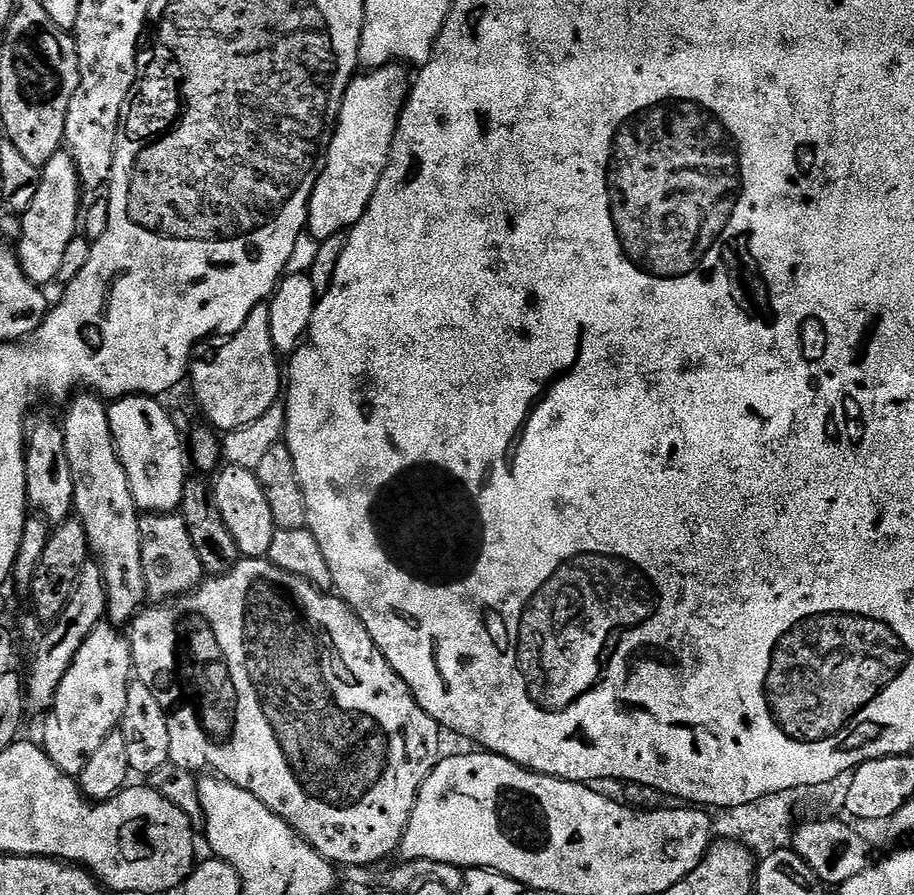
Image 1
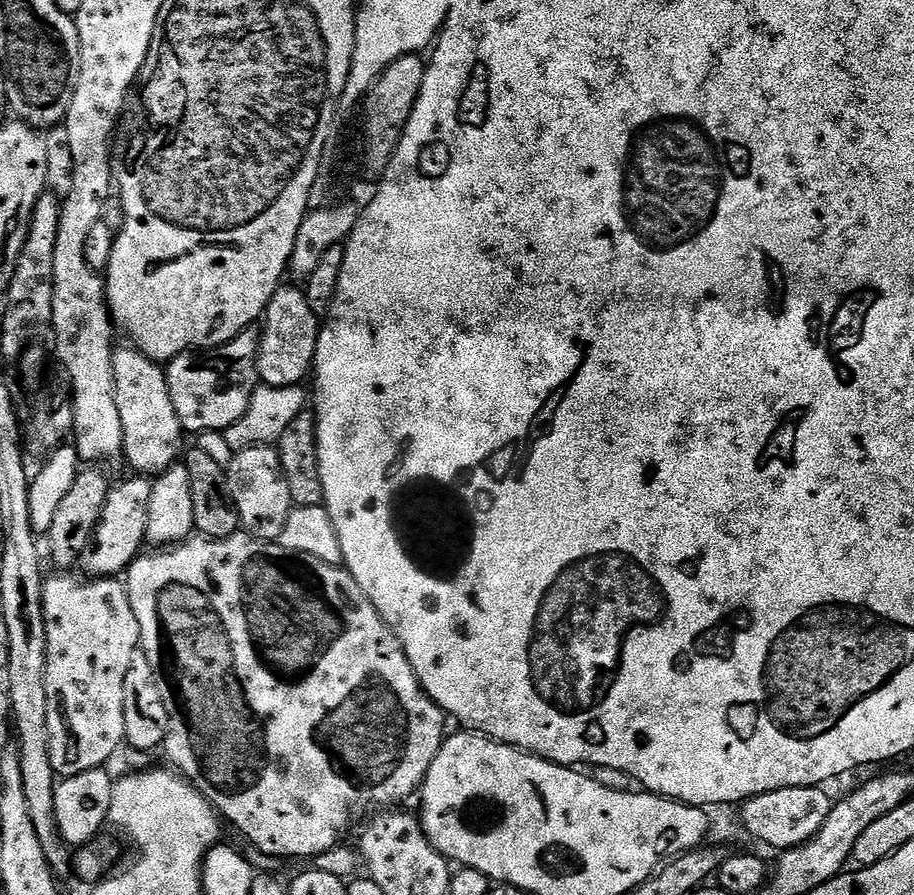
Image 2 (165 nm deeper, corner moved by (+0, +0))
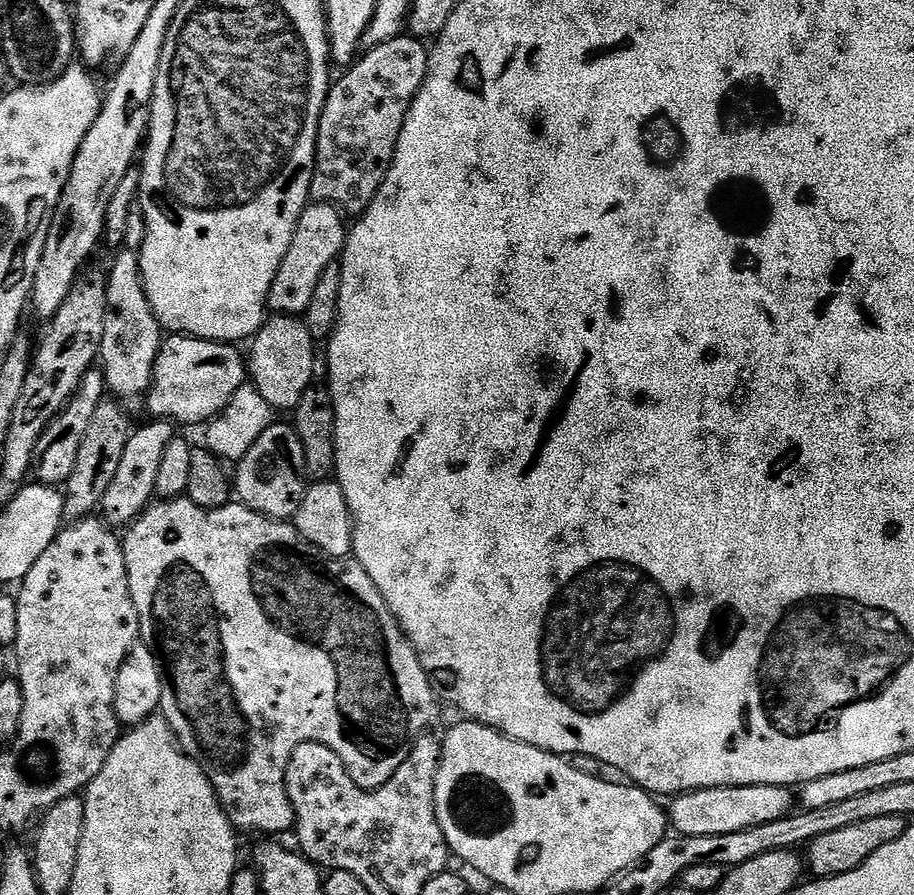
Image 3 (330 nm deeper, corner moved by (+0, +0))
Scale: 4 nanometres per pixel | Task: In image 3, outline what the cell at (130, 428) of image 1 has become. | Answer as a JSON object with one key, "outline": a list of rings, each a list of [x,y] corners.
{"outline":[[[120,250],[115,256],[116,261],[113,262],[112,268],[107,269],[106,322],[98,364],[104,369],[107,391],[125,409],[131,410],[139,404],[141,407],[152,385],[152,371],[160,353],[162,329],[144,293],[144,284],[140,280],[139,255],[132,250]]]}

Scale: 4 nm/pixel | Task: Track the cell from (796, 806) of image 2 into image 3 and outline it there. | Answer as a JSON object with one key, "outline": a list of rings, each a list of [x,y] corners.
{"outline":[[[779,784],[703,788],[677,795],[671,804],[672,809],[667,809],[666,816],[673,833],[681,836],[730,834],[738,830],[750,830],[754,826],[766,826],[766,822],[778,822],[789,815],[794,808],[794,792],[791,787]]]}

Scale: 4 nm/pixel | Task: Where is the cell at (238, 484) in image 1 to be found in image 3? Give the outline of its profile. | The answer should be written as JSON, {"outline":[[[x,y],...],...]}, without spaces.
{"outline":[[[273,422],[264,431],[262,438],[258,438],[258,442],[254,442],[254,446],[250,446],[250,450],[246,450],[244,457],[235,465],[235,499],[245,504],[250,511],[269,516],[272,520],[291,521],[306,491],[305,477],[298,464],[296,469],[296,464],[292,461],[300,455],[300,439],[296,436],[295,427],[291,423]]]}

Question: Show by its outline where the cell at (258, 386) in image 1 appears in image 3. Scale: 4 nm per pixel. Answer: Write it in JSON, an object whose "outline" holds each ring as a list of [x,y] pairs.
{"outline":[[[172,334],[161,343],[160,353],[152,371],[152,385],[146,393],[146,408],[153,413],[153,417],[180,424],[207,425],[212,417],[220,411],[238,394],[238,390],[246,382],[246,360],[243,355],[235,352],[233,345],[218,340],[198,340],[195,336]]]}

